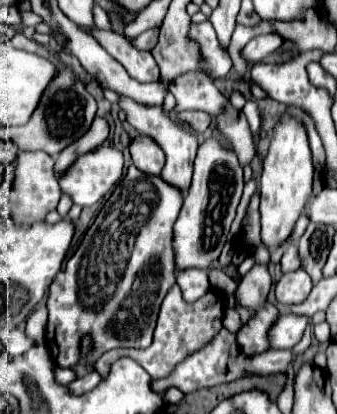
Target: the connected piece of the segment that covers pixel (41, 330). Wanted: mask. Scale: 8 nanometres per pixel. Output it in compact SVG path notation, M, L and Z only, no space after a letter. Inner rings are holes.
M43 300L43 304L39 304L39 306L35 308L35 312L27 318L25 332L27 332L37 344L41 344L41 342L45 342L45 340L43 340L43 336L45 336L45 324L47 324L47 306L45 306L45 300Z

